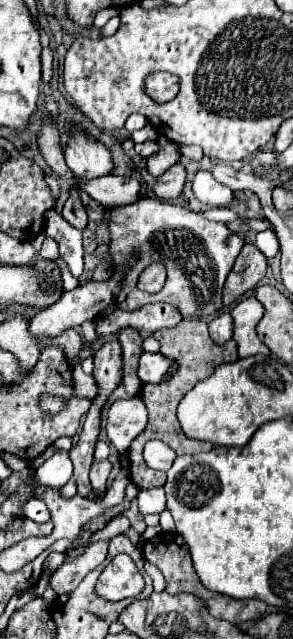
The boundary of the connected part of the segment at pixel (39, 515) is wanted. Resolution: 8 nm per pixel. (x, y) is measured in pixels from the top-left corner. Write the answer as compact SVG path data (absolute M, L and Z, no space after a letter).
M29 499L23 507L23 513L27 519L33 519L37 523L45 523L49 519L49 511L47 511L47 505L39 499Z

